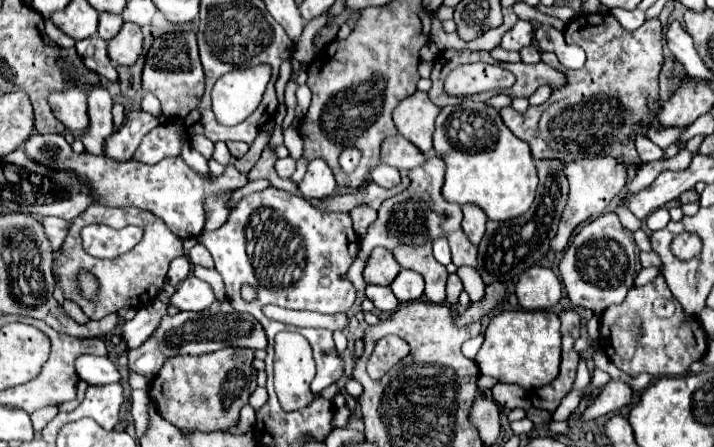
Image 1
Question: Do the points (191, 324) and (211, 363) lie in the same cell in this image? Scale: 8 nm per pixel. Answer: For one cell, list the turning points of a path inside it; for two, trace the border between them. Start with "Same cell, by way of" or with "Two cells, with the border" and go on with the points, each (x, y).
Two cells, with the border (151, 379), (158, 375), (158, 372), (168, 358), (203, 356), (217, 352), (225, 347), (251, 348), (255, 351)

